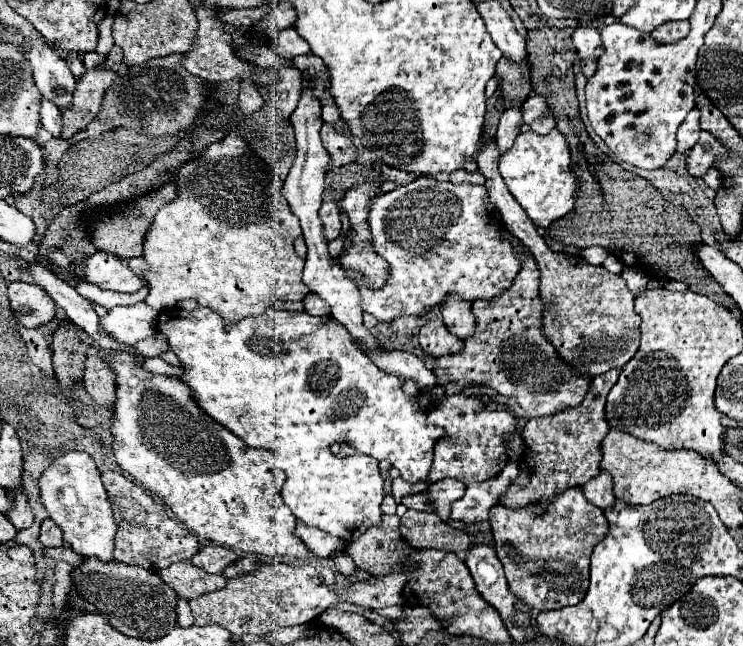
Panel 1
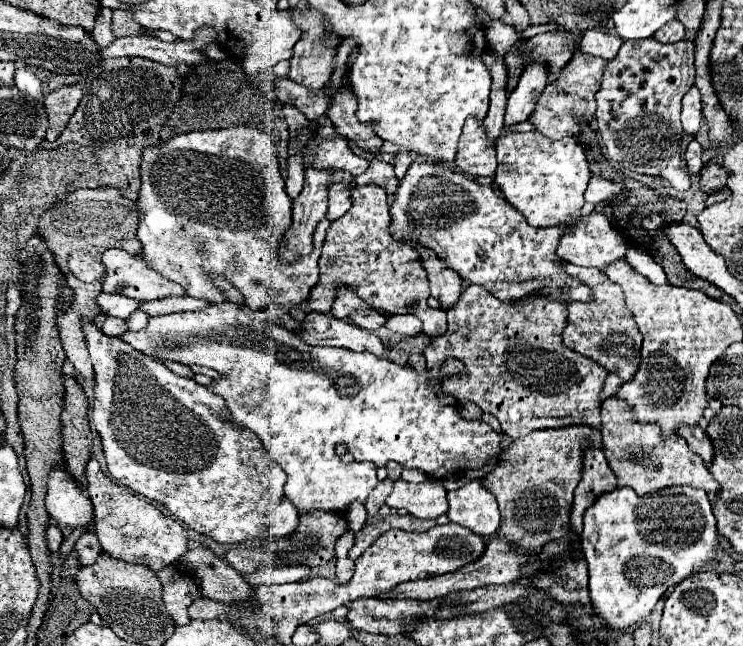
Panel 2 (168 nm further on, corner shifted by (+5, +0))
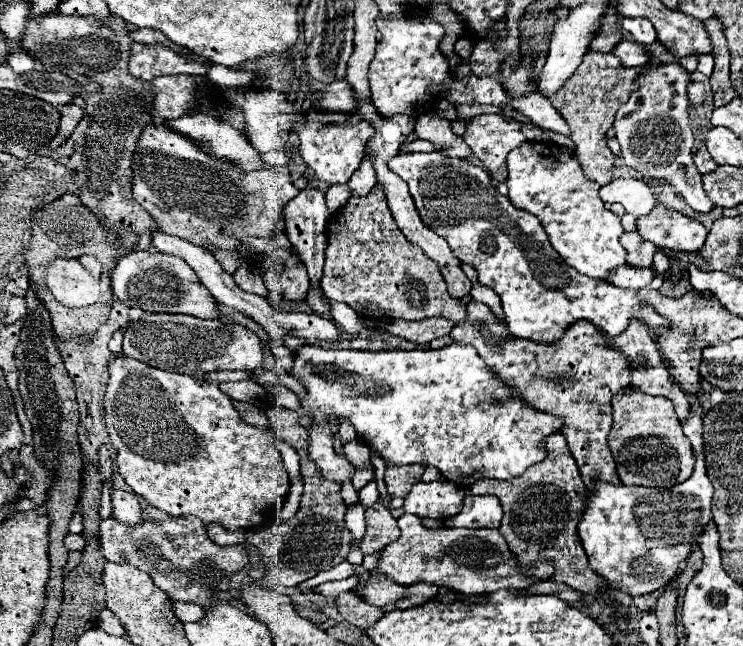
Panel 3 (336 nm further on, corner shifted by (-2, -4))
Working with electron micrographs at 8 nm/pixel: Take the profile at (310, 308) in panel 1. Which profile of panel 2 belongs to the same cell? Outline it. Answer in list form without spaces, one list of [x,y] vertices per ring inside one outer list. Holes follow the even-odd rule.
[[[371,184],[355,186],[351,194],[353,206],[349,212],[337,218],[327,232],[323,254],[319,258],[321,276],[307,300],[309,308],[317,312],[329,312],[333,300],[337,298],[337,290],[341,286],[349,286],[371,308],[385,312],[387,306],[389,314],[415,314],[423,320],[423,330],[427,330],[427,336],[441,336],[447,328],[447,314],[445,310],[429,308],[427,304],[431,292],[419,252],[391,236],[391,216],[385,192]]]

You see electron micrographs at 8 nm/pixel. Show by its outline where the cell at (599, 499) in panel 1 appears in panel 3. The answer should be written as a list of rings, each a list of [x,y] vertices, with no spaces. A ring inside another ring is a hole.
[[[468,302],[466,312],[468,316],[448,334],[452,342],[474,346],[512,396],[518,396],[538,412],[546,412],[562,420],[560,434],[566,436],[568,448],[590,492],[594,492],[596,482],[620,484],[616,464],[608,448],[608,434],[612,428],[610,400],[616,392],[630,384],[628,360],[618,350],[608,348],[598,336],[596,328],[584,320],[570,324],[560,340],[540,344],[510,336],[506,326],[482,302]],[[482,328],[486,328],[492,338],[498,340],[498,348],[490,344],[490,340],[482,334]]]

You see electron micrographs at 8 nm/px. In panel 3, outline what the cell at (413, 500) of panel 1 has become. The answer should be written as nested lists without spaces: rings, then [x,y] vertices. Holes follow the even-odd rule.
[[[436,480],[430,484],[418,482],[404,498],[404,510],[416,516],[446,520],[462,510],[462,498],[464,488],[454,482],[448,480]]]

